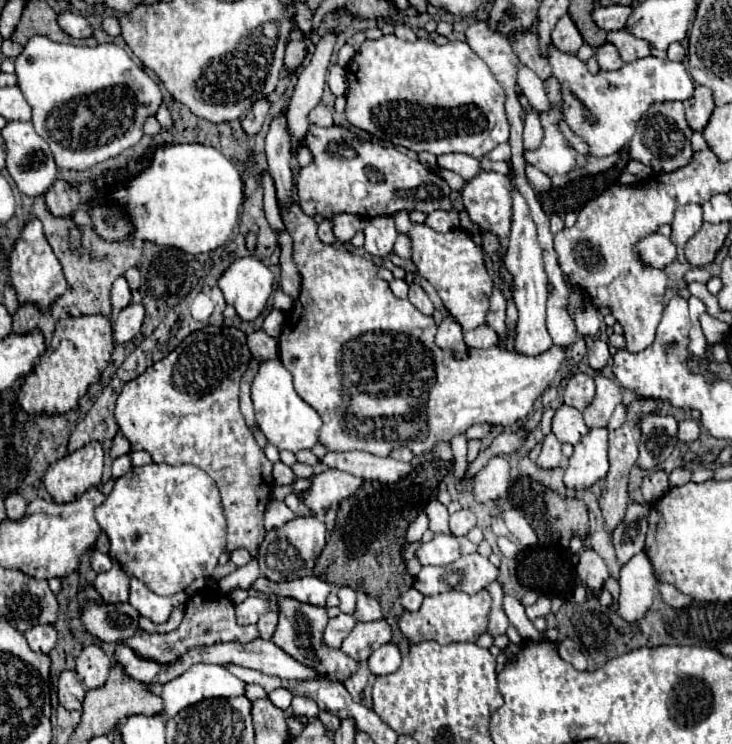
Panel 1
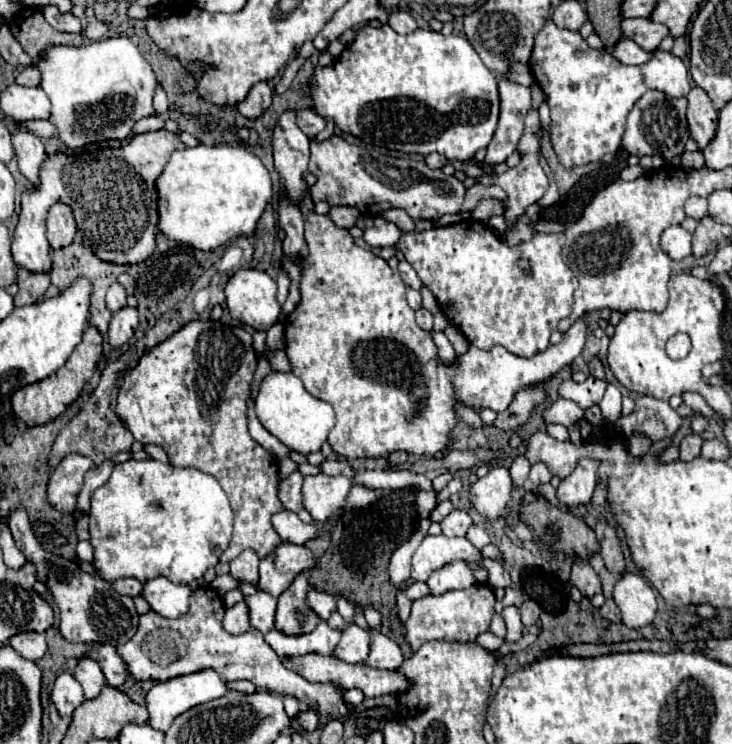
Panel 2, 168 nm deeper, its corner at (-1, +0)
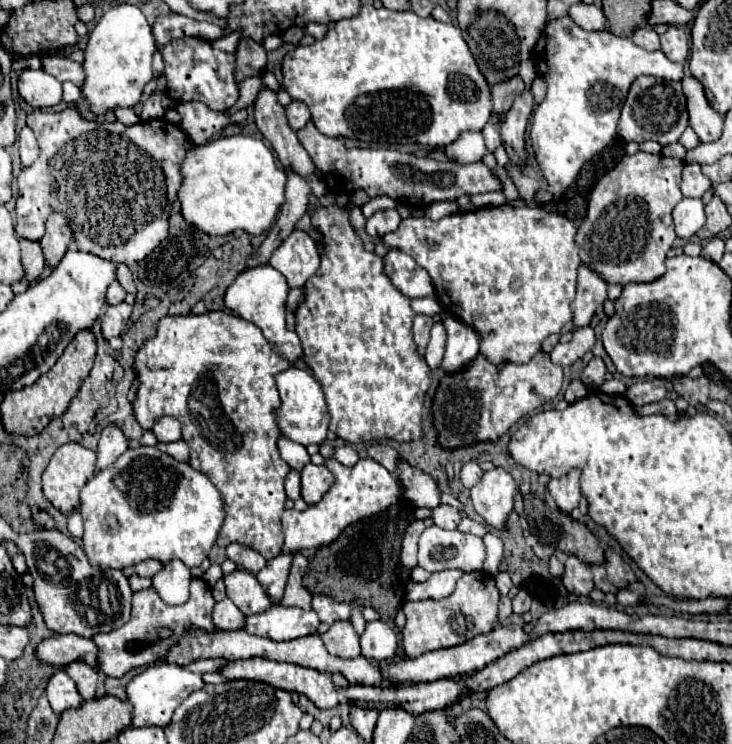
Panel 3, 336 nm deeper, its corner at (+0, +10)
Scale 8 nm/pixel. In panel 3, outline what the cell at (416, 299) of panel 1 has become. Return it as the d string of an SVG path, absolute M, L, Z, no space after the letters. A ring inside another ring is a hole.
M416 314L414 318L414 342L418 346L418 352L422 354L428 340L430 340L430 328L432 328L432 318L424 316L424 314Z

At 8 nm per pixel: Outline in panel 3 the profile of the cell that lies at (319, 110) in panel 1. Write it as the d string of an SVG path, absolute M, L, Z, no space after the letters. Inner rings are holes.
M294 100L290 106L286 106L286 116L288 116L288 124L292 130L304 128L306 122L310 120L308 106L304 102L298 102L298 100Z

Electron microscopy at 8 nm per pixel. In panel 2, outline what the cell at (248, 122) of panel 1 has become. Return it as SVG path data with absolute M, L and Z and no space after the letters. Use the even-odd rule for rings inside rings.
M257 82L257 84L249 90L249 94L245 96L245 100L241 100L241 102L235 104L235 108L237 108L237 112L241 112L243 116L255 120L257 116L261 116L261 114L269 108L271 96L273 96L273 90L269 88L269 84L267 84L267 82Z

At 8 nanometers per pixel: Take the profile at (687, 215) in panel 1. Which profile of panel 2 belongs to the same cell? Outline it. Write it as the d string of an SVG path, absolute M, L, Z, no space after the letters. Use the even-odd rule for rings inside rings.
M699 196L689 198L685 202L685 212L687 212L687 216L697 218L697 220L705 218L707 216L707 198L699 198Z

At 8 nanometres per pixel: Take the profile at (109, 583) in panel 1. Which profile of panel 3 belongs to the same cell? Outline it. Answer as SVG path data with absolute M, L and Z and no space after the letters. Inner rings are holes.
M144 560L144 562L140 562L140 564L126 566L122 572L124 572L126 578L132 576L132 574L138 574L138 576L144 576L144 578L152 578L160 568L162 568L160 562L156 562L156 560Z

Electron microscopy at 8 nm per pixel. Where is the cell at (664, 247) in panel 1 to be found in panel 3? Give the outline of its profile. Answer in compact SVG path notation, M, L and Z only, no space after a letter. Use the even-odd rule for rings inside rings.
M682 198L674 212L674 230L676 236L682 240L690 240L694 234L698 234L698 230L704 226L704 204L702 200L696 198Z

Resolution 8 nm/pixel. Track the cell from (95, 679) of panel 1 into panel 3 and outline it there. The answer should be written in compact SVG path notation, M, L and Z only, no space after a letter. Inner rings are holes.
M76 660L66 666L68 676L76 682L78 692L84 700L90 700L96 696L96 686L98 686L98 670L84 664L82 660Z

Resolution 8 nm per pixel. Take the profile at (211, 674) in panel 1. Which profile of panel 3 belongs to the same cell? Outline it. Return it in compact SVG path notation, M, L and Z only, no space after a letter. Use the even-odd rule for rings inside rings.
M152 664L148 666L148 670L144 670L142 674L134 676L132 682L128 684L126 692L128 692L128 700L134 706L134 716L132 716L132 724L134 726L166 726L172 718L172 712L176 710L176 706L186 700L192 692L200 690L204 686L204 680L200 674L188 672L184 668L180 668L178 664Z

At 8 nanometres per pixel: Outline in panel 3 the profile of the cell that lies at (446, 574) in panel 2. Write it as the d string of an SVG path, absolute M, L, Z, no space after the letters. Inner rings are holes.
M442 570L434 572L424 584L408 582L406 584L406 600L424 600L424 598L444 598L450 596L454 590L454 584L464 572L460 570Z

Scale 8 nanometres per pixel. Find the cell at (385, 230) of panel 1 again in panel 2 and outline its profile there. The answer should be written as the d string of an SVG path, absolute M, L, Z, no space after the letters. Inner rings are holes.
M375 218L375 224L369 230L365 230L363 238L371 248L395 246L401 238L401 230L393 222L387 222L383 218Z

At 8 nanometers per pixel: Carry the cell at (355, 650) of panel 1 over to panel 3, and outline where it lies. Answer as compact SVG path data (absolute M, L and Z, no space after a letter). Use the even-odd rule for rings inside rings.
M336 620L328 632L322 634L322 642L330 654L340 658L360 656L360 636L350 620Z

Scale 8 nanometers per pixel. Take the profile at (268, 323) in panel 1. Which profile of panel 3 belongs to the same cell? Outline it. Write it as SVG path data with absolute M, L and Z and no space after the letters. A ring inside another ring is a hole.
M294 230L274 250L268 264L286 278L290 288L302 288L304 282L318 270L320 254L310 234L304 230Z

